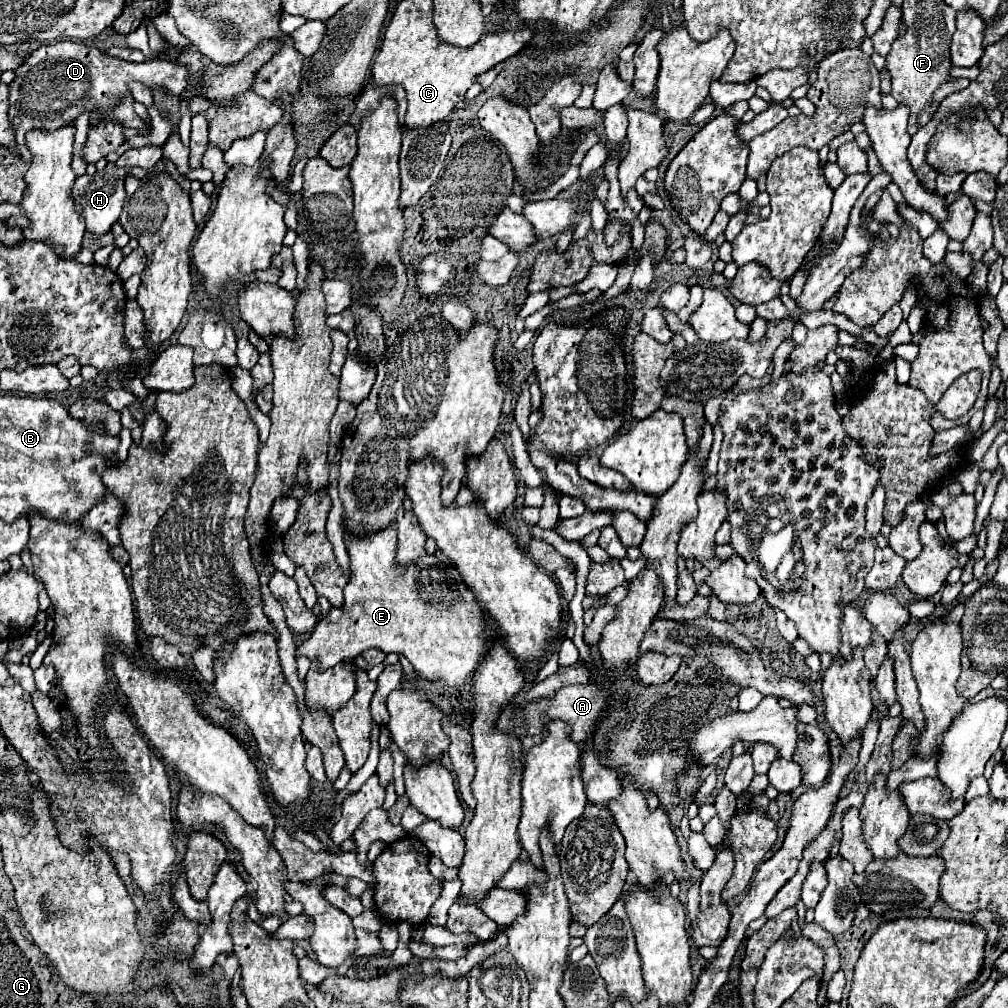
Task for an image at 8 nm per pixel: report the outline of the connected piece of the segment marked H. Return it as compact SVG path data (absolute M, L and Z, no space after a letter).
M108 162L108 166L102 172L96 174L84 174L74 184L74 200L78 200L78 214L86 220L86 230L102 236L112 230L112 226L118 222L118 216L122 212L124 202L124 176L126 170L118 168L114 162Z

